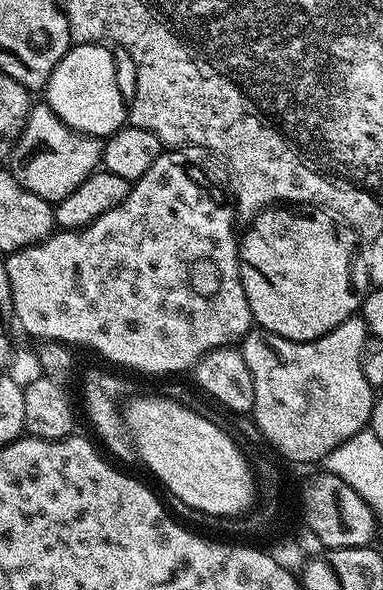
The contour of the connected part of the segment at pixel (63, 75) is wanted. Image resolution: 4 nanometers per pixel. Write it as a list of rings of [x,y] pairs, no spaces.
[[[73,43],[67,54],[54,66],[54,74],[50,74],[46,89],[46,103],[50,110],[67,126],[76,132],[82,132],[86,136],[107,138],[112,136],[120,128],[125,127],[128,118],[129,105],[126,103],[126,92],[120,89],[120,80],[116,77],[116,60],[112,57],[113,49],[107,43],[95,44]]]

